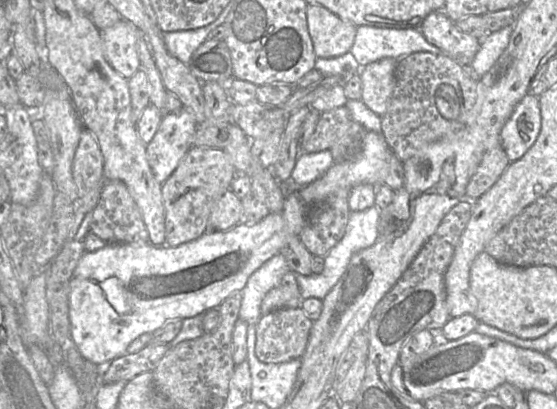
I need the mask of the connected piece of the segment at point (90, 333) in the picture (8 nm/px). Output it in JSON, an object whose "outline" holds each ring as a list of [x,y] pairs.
{"outline":[[[365,131],[360,151],[352,158],[335,162],[318,179],[286,194],[283,210],[269,213],[253,225],[238,223],[226,231],[209,229],[196,240],[176,247],[154,246],[149,242],[106,244],[94,252],[84,252],[70,281],[70,337],[82,357],[104,367],[126,354],[127,347],[144,333],[153,333],[171,320],[194,317],[218,306],[233,292],[242,291],[249,277],[282,248],[292,235],[299,236],[310,207],[324,202],[338,190],[351,190],[359,184],[379,186],[389,172],[392,150],[382,133]]]}

